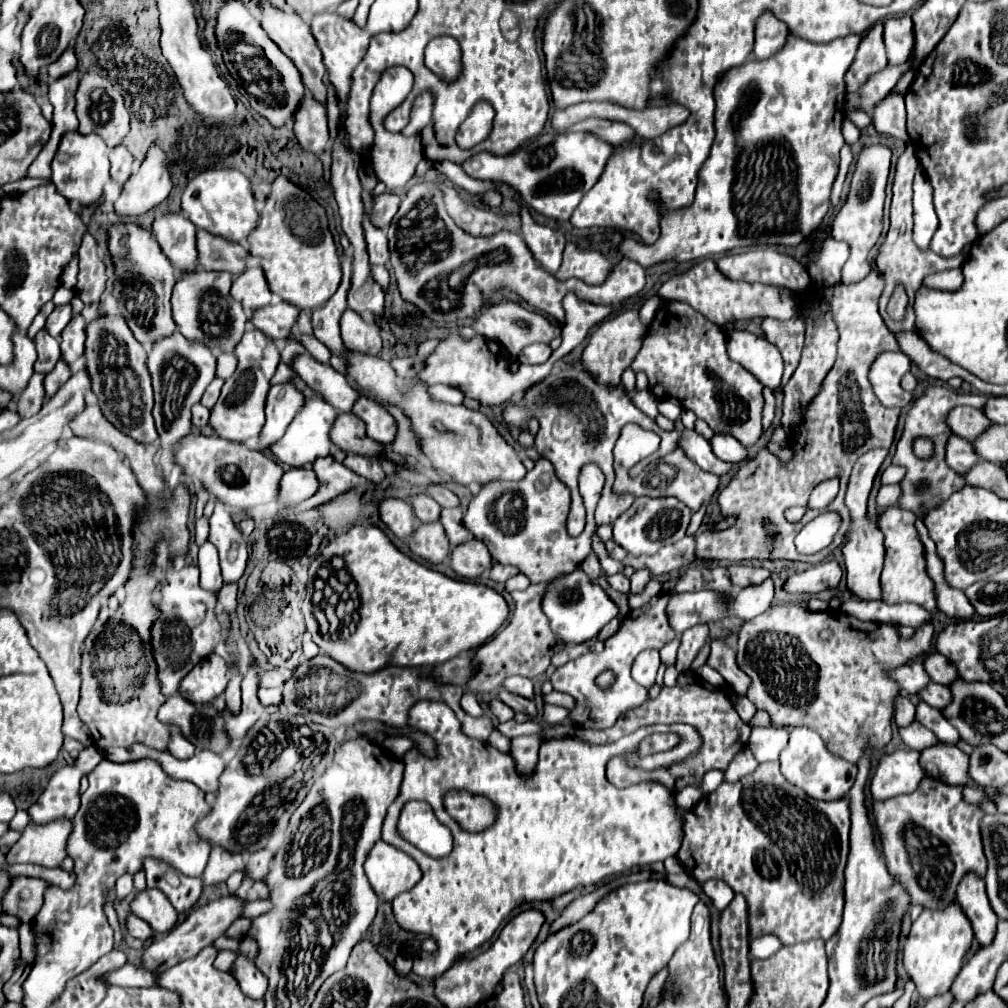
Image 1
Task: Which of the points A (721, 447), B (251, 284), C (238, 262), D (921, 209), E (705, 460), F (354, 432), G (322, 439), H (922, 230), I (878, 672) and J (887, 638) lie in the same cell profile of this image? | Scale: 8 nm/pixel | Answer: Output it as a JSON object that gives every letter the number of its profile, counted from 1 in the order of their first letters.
{"A":1,"B":2,"C":3,"D":4,"E":5,"F":6,"G":7,"H":4,"I":8,"J":8}

